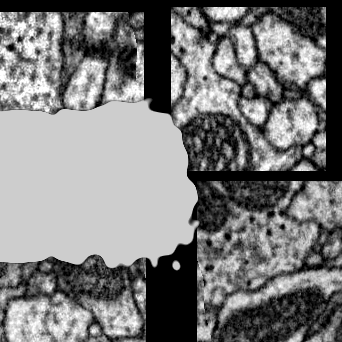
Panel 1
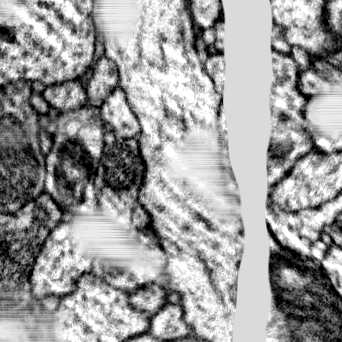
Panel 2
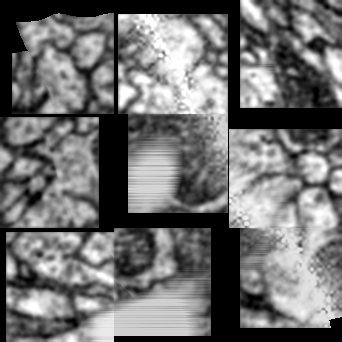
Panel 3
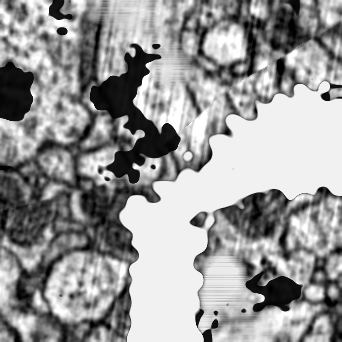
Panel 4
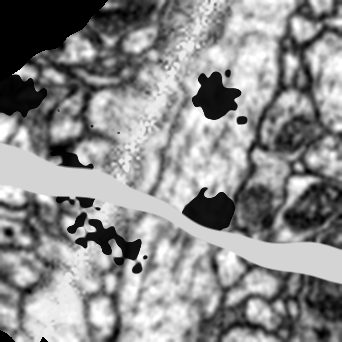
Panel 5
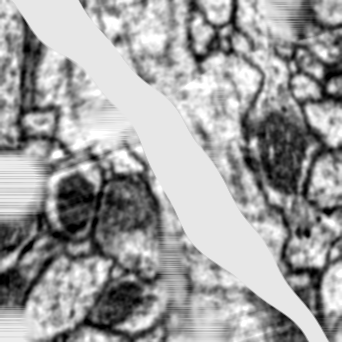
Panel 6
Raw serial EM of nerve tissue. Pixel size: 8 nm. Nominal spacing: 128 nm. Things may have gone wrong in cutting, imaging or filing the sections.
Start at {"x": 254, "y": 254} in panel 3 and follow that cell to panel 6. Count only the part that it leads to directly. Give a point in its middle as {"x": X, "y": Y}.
{"x": 129, "y": 222}

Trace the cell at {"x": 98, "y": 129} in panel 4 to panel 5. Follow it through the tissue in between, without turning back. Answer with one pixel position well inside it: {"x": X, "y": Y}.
{"x": 314, "y": 201}

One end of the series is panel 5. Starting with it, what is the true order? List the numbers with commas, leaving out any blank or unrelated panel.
5, 2, 6, 4, 1, 3

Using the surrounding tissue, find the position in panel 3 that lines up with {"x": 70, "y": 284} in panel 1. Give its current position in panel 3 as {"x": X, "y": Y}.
{"x": 249, "y": 259}

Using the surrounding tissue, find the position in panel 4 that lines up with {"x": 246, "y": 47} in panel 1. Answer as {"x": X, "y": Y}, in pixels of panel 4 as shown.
{"x": 291, "y": 79}

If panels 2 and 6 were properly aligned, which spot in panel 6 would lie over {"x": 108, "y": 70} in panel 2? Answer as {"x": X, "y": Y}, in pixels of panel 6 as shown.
{"x": 39, "y": 130}

